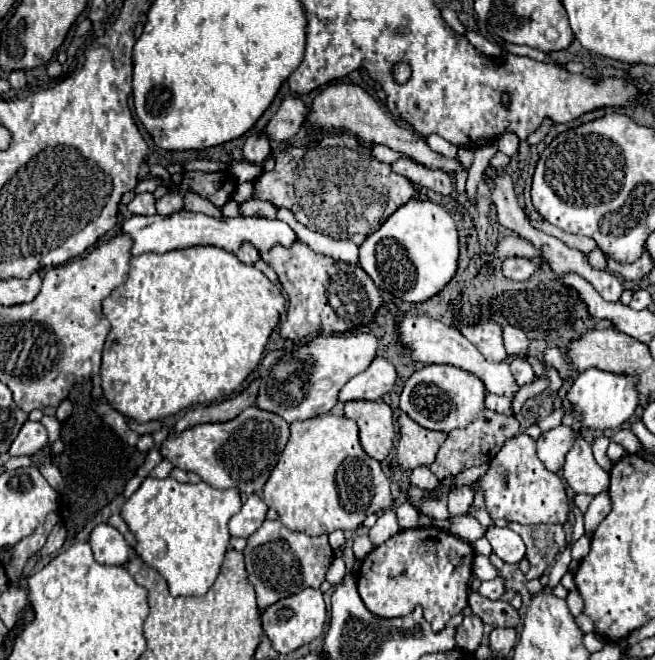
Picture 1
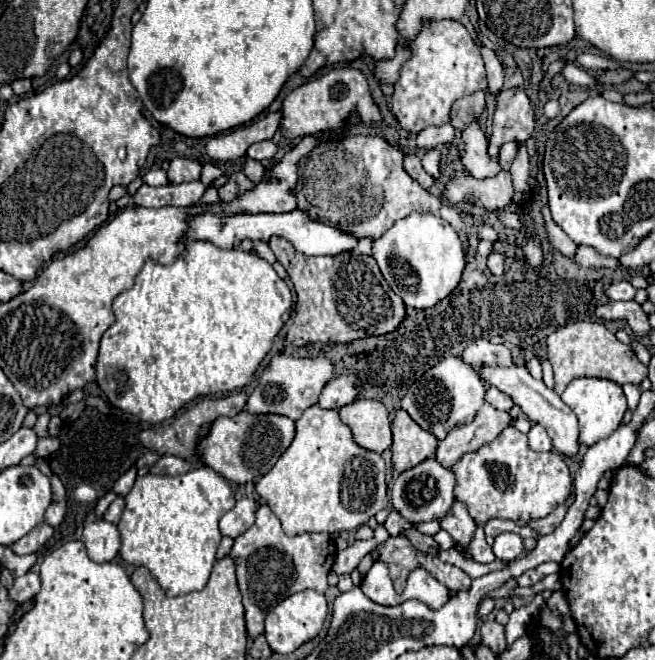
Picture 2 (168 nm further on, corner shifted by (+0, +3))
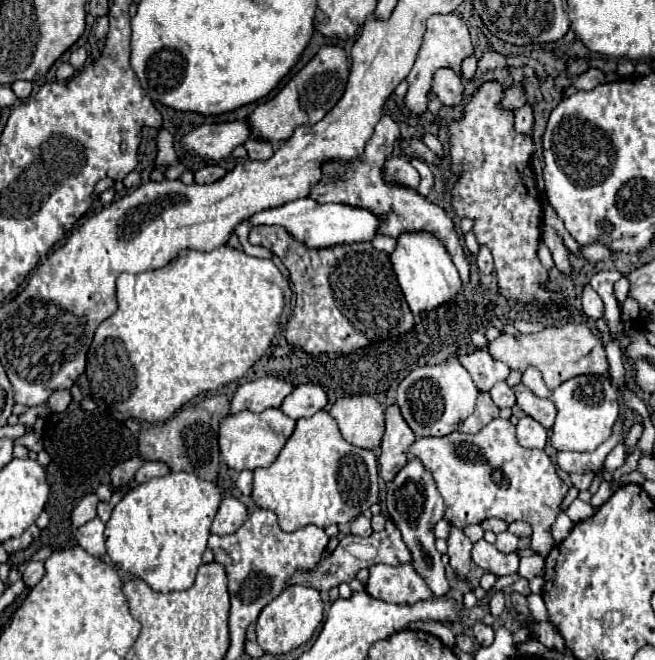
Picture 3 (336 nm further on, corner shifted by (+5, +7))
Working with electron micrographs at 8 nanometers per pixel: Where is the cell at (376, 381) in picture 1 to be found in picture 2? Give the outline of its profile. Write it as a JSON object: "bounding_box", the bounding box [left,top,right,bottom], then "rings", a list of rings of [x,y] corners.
{"bounding_box":[316,373,358,409],"rings":[[[352,373],[330,379],[326,383],[326,387],[322,389],[316,405],[322,409],[334,409],[334,407],[344,407],[344,405],[352,403],[354,397],[358,395],[356,383],[358,383],[358,377],[354,377]]]}

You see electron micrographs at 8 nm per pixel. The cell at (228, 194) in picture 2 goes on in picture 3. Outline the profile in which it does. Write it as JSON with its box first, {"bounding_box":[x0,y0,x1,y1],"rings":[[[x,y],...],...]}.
{"bounding_box":[193,165,229,185],"rings":[[[207,165],[207,167],[199,169],[199,171],[195,171],[193,175],[195,175],[195,181],[197,181],[199,185],[209,185],[209,183],[215,183],[215,181],[219,181],[221,177],[225,177],[227,171],[229,171],[229,169],[225,169],[225,167],[221,167],[221,165]]]}

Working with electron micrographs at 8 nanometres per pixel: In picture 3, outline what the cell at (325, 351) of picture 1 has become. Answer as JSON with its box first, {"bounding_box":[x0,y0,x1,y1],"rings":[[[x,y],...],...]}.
{"bounding_box":[231,377,295,413],"rings":[[[263,377],[253,383],[239,385],[235,397],[231,399],[231,413],[239,411],[253,411],[261,413],[271,407],[281,407],[283,399],[291,395],[295,389],[293,379],[279,379],[279,377]]]}

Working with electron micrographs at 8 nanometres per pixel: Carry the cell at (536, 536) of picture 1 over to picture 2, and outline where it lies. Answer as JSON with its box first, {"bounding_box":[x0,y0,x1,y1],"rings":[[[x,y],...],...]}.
{"bounding_box":[528,493,574,535],"rings":[[[572,493],[572,497],[568,497],[562,505],[558,505],[548,517],[544,517],[544,519],[536,519],[536,521],[530,521],[528,525],[530,525],[532,529],[536,529],[540,535],[548,535],[548,533],[552,533],[552,531],[562,523],[562,519],[564,519],[568,507],[572,505],[572,501],[574,501],[574,493]]]}

